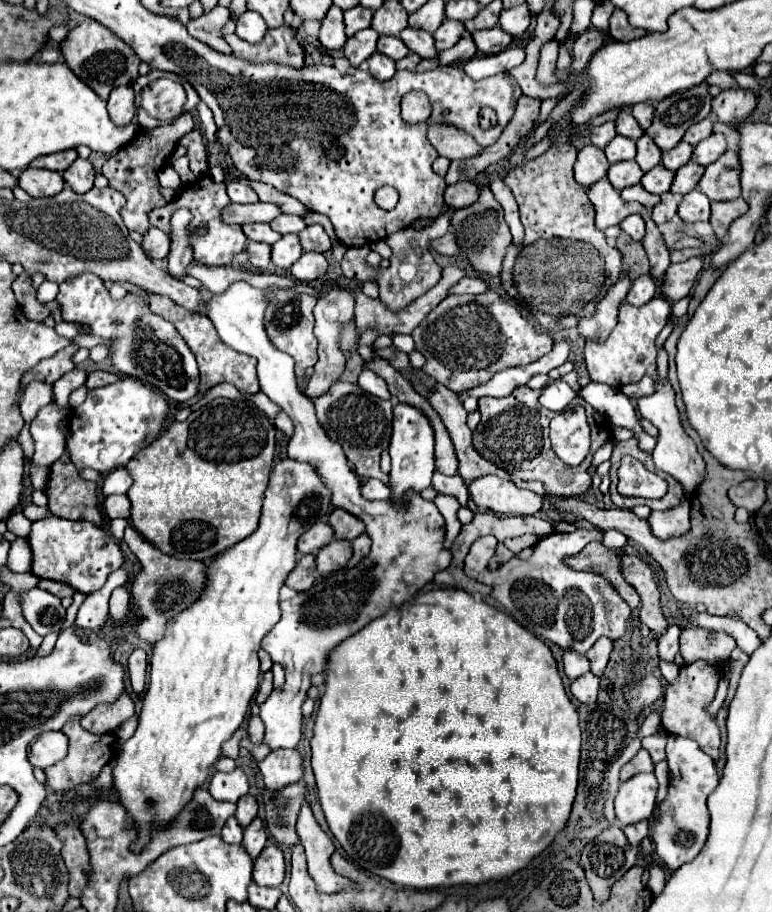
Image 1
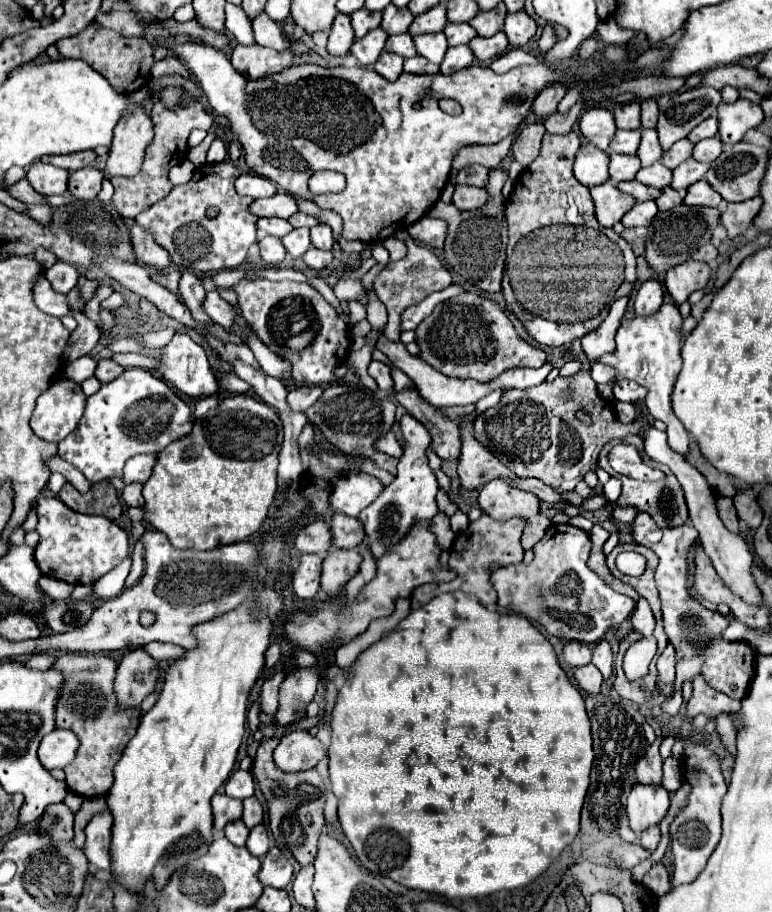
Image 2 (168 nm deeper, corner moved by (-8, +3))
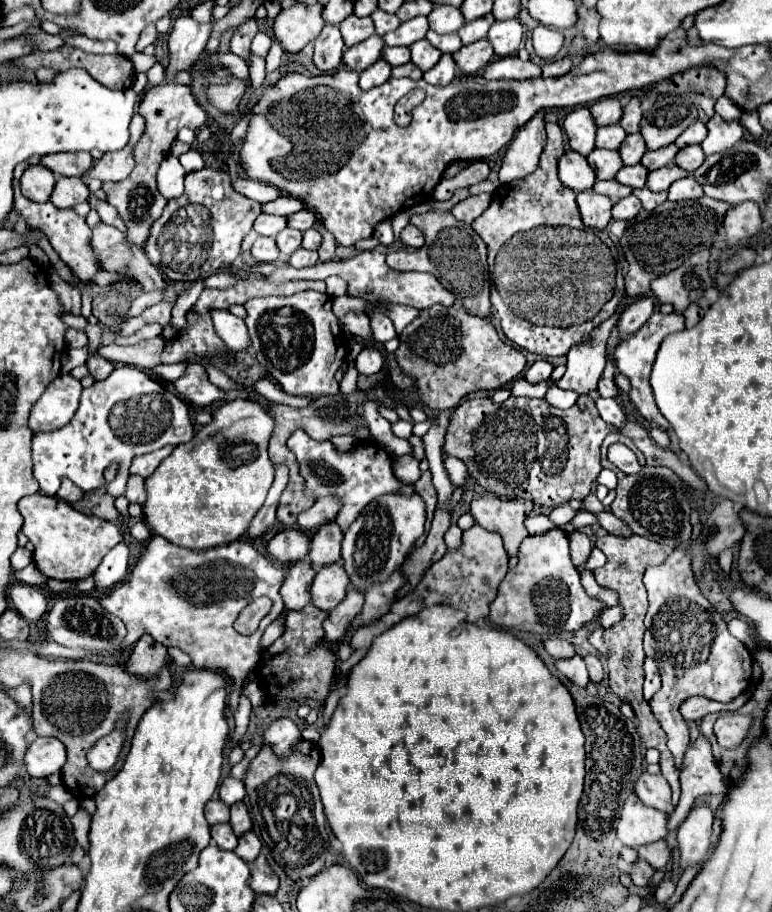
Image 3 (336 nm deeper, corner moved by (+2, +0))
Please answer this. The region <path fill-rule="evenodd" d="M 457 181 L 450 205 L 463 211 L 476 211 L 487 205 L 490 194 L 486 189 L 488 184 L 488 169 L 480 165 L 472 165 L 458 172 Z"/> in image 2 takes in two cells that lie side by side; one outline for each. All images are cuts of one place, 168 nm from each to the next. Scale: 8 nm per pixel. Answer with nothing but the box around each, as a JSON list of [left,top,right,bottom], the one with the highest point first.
[[457,165,488,188],[450,184,490,211]]

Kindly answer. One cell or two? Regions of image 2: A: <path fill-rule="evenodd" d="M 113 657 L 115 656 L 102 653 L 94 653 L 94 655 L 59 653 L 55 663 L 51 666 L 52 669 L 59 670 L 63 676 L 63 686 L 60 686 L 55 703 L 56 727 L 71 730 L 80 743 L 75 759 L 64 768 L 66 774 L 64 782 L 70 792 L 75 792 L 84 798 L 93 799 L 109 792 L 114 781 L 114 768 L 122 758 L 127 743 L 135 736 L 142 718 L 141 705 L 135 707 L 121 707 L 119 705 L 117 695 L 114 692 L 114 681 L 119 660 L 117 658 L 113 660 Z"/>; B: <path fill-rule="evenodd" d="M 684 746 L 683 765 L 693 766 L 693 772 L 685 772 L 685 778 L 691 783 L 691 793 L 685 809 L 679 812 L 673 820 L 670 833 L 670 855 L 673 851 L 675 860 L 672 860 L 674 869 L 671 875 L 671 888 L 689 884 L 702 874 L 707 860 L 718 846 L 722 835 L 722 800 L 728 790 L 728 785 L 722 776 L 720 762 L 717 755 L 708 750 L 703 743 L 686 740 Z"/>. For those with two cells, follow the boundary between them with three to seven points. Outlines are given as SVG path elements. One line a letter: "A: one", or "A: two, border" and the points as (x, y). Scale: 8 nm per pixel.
A: one
B: one

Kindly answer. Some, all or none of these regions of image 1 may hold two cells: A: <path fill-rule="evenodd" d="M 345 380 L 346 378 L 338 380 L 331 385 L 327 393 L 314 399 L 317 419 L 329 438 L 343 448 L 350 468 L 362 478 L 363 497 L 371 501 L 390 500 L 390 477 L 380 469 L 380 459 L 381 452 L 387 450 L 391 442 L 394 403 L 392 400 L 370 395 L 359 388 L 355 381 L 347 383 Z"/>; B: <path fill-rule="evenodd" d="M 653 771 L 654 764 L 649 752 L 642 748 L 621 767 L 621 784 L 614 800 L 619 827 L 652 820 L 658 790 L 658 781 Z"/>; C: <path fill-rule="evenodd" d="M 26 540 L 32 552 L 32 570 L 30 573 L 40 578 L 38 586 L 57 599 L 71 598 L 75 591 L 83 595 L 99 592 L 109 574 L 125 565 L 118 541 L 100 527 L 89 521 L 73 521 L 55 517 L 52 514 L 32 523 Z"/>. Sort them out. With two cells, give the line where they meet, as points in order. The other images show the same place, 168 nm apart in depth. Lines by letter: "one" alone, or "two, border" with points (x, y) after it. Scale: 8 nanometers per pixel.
A: two, border (362, 480), (373, 477), (387, 484)
B: two, border (652, 772), (636, 772), (621, 782)
C: two, border (40, 580), (51, 579), (60, 581), (66, 583), (74, 591)

